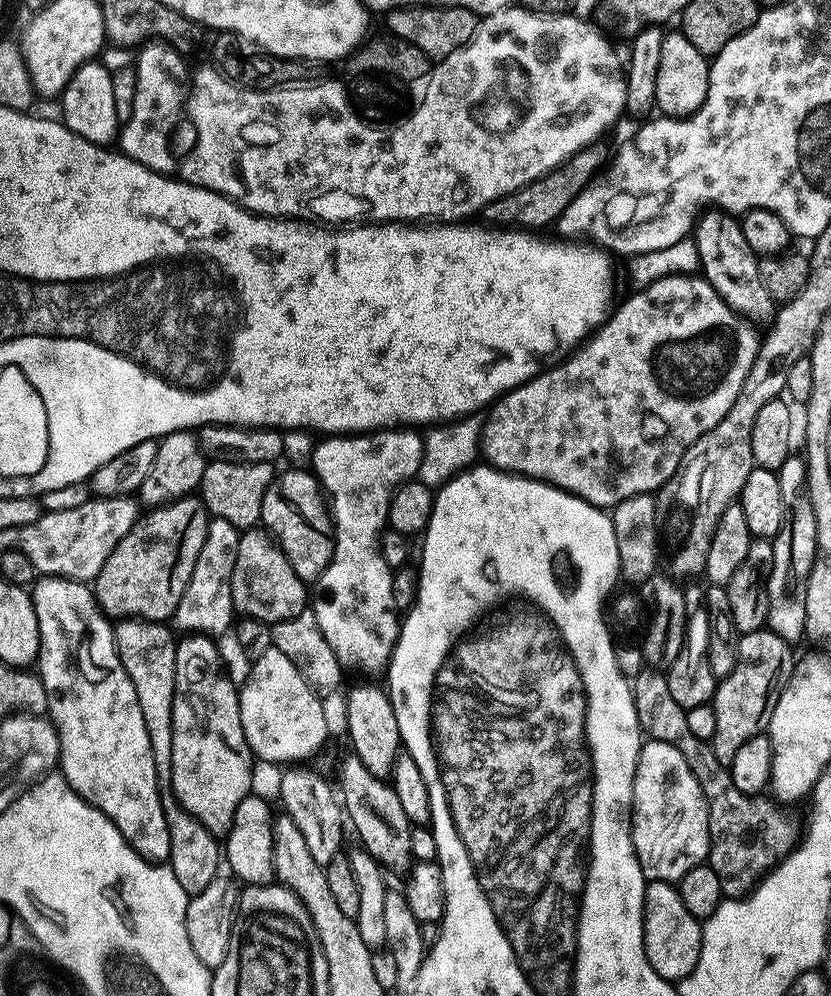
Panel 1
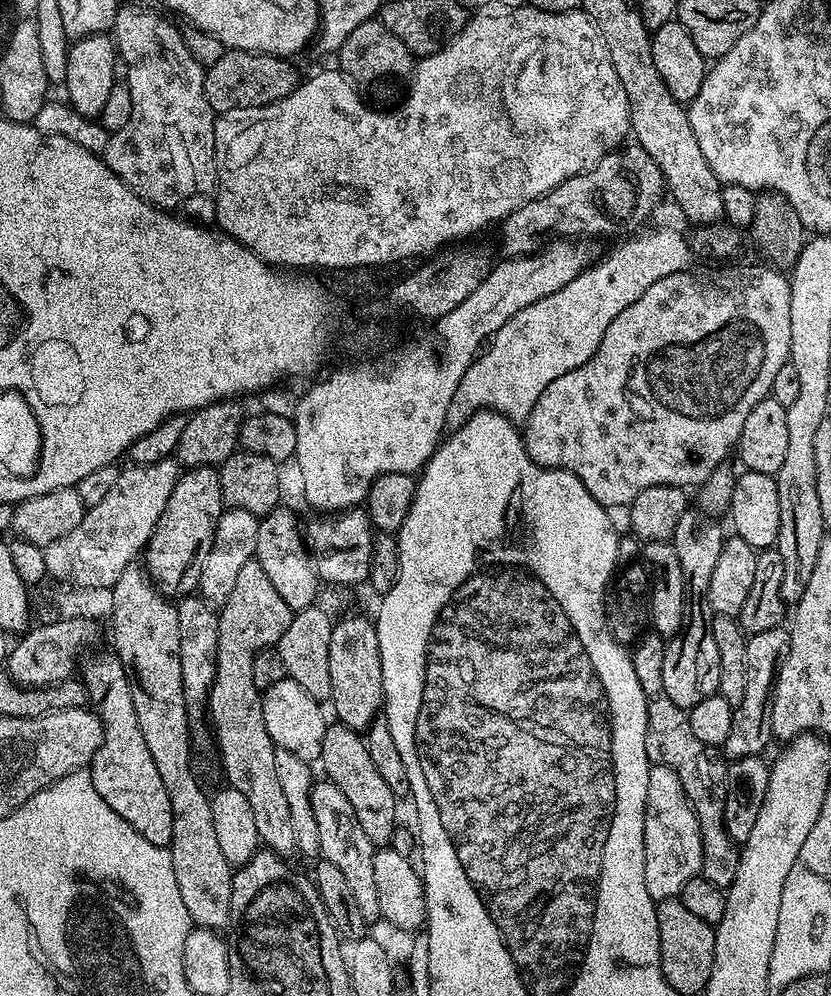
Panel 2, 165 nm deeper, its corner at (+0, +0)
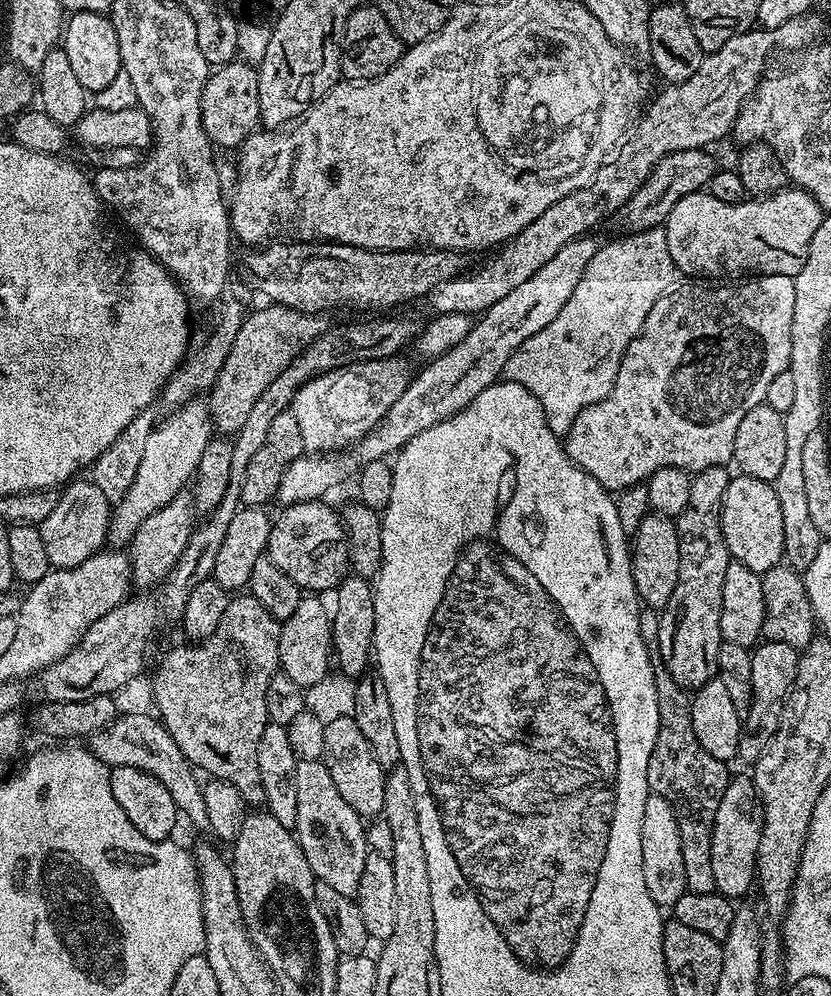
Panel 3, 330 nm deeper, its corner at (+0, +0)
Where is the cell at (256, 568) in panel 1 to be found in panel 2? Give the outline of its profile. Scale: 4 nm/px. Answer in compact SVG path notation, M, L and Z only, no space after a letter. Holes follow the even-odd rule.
M255 560L246 562L242 566L234 586L230 590L230 598L218 608L218 658L216 659L216 677L208 695L207 719L210 721L210 732L216 735L216 748L220 751L220 764L224 767L227 783L234 790L238 790L250 801L254 810L254 823L258 826L261 845L269 852L276 852L279 856L291 857L291 852L297 851L294 838L294 825L290 819L290 806L286 802L286 794L278 782L278 773L274 767L274 754L277 746L267 733L266 723L263 721L262 689L254 686L254 658L264 648L271 648L286 634L286 626L290 626L293 618L290 606L278 595L278 590L270 582L266 570L262 570L260 563Z

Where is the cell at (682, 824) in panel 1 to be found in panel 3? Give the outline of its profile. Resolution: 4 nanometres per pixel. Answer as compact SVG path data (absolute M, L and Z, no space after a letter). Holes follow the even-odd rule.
M656 794L648 795L646 810L642 810L642 874L646 877L646 890L650 890L650 898L654 898L662 910L672 909L678 898L688 891L678 812L666 797Z

